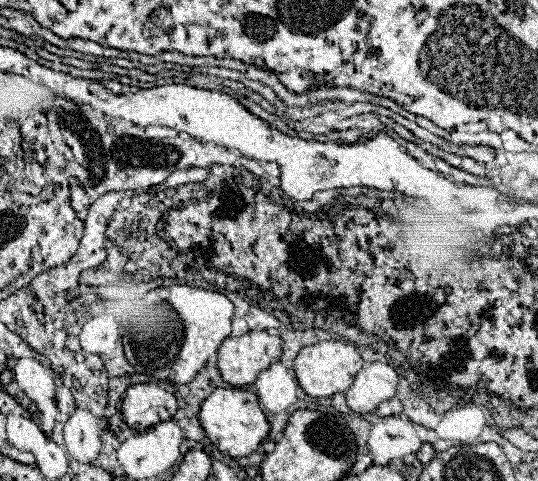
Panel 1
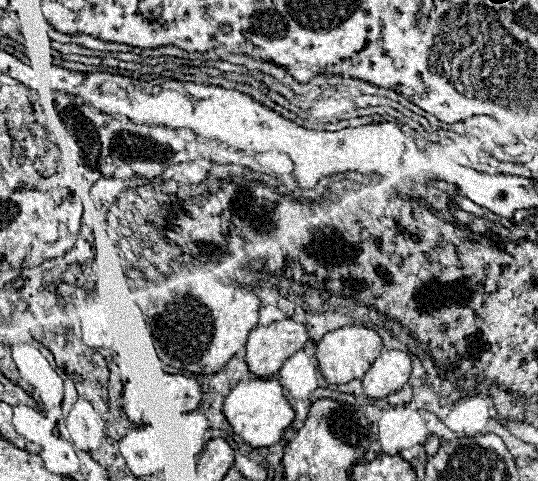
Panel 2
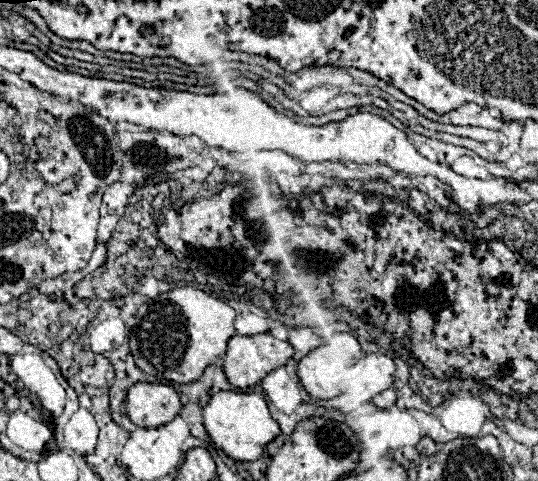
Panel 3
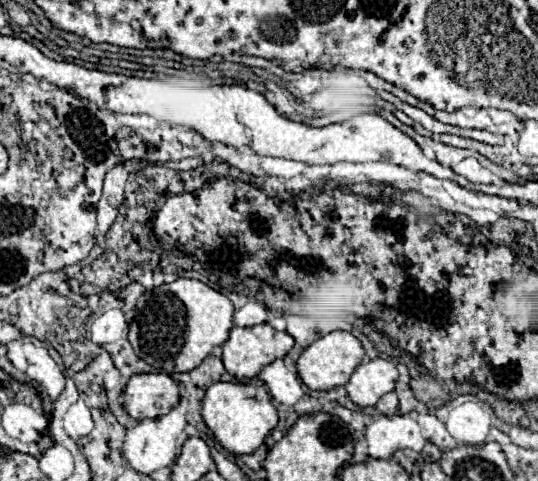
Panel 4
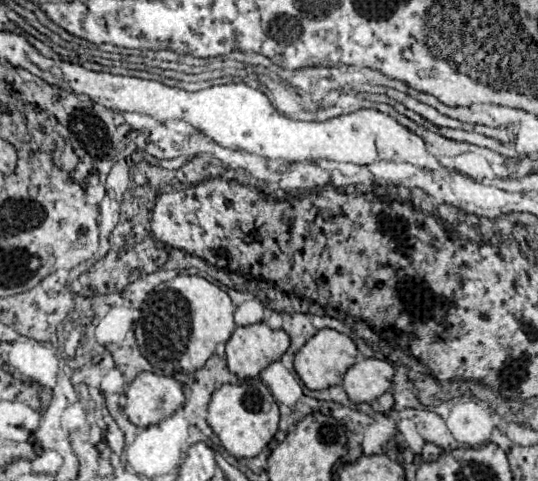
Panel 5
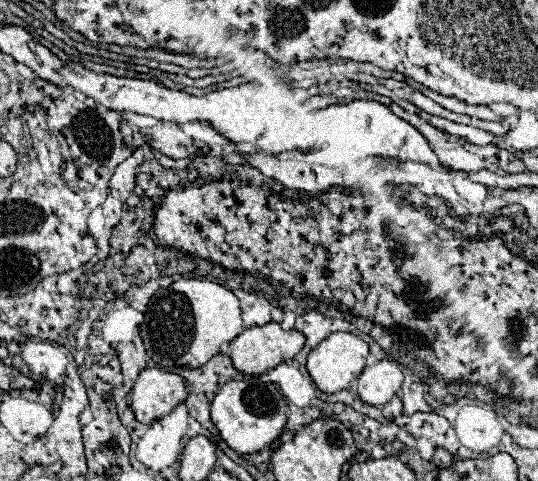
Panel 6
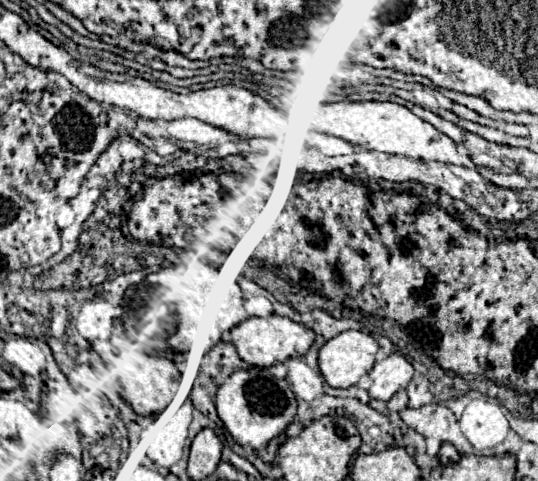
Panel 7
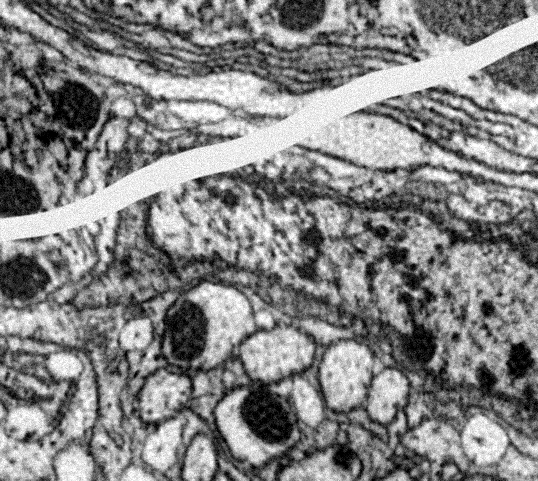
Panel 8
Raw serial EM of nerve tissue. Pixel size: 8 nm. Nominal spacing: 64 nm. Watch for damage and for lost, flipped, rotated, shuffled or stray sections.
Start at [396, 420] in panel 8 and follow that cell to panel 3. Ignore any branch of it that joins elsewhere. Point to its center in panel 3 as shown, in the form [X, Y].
[388, 399]

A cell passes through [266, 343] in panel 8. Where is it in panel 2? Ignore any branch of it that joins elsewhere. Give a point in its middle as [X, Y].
[268, 348]

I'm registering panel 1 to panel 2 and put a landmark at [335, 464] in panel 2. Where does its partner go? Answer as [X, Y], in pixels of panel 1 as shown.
[319, 474]

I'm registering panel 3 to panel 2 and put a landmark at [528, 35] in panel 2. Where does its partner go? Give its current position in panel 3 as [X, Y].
[520, 22]

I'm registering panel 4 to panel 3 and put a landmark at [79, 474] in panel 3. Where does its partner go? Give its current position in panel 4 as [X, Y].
[76, 468]

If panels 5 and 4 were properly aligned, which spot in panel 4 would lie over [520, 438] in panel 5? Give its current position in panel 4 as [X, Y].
[522, 438]

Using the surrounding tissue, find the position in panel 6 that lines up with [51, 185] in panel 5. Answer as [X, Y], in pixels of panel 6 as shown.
[48, 190]

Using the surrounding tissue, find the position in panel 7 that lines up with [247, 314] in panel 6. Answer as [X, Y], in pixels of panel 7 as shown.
[248, 304]

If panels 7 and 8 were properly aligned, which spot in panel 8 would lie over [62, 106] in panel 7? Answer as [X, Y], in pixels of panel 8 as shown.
[63, 86]

